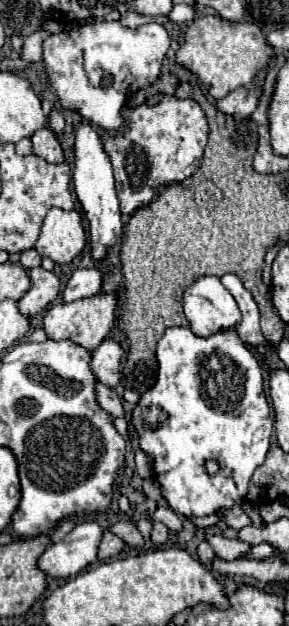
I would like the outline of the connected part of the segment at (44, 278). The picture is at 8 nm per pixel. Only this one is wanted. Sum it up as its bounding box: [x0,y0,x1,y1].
[19,267,61,315]

